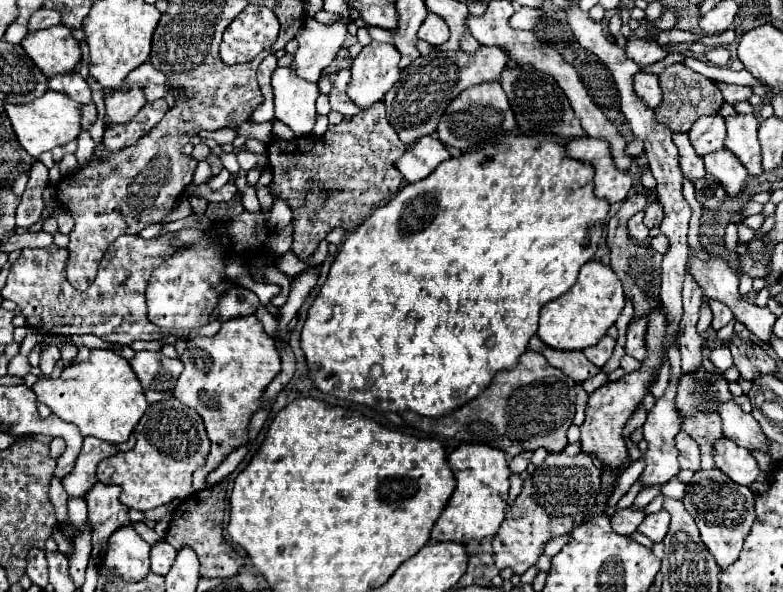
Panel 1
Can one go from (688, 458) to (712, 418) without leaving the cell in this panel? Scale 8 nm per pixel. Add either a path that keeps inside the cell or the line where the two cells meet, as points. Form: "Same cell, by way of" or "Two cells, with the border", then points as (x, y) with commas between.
Two cells, with the border (682, 430), (685, 433), (687, 433), (687, 435), (690, 435), (699, 444), (699, 449), (701, 450), (702, 470)

